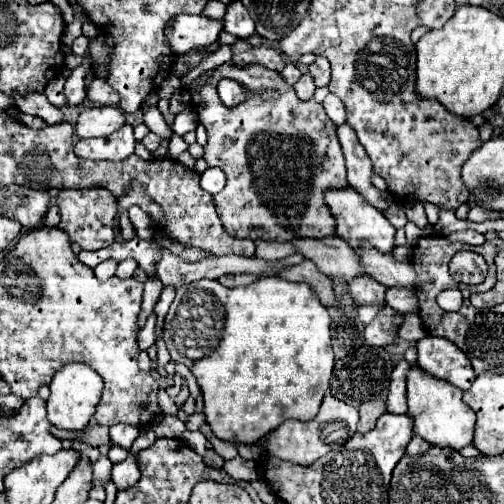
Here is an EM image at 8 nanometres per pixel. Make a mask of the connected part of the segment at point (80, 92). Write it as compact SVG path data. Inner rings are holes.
M89 52L83 54L83 64L71 70L71 76L65 82L65 96L69 104L81 104L85 100L85 74L89 72Z

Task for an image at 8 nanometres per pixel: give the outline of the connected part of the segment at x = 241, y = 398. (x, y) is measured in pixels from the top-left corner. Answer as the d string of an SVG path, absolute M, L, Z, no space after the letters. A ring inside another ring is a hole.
M263 276L247 286L227 288L219 280L183 284L165 316L163 340L171 360L191 368L205 400L207 424L221 440L255 444L269 430L289 418L311 420L329 390L333 372L331 350L333 318L309 284L295 284L281 276Z

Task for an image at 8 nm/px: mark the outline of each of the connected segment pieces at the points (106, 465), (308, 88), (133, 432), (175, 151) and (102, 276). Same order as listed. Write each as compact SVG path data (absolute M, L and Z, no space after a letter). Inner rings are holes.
M101 456L97 462L93 462L93 486L105 486L111 482L111 460Z
M303 74L293 88L295 88L295 92L297 92L297 96L299 96L301 100L309 100L309 98L315 94L313 76L311 76L311 74Z
M123 424L111 426L111 442L125 448L127 452L131 450L131 444L135 442L137 436L139 436L139 430L135 426L123 426Z
M173 134L169 143L169 153L170 156L173 159L177 159L177 157L184 152L185 150L187 150L188 148L188 144L184 141L183 137L178 136L176 134Z
M107 260L107 262L101 262L93 272L99 280L107 280L111 274L115 274L115 268L117 268L117 260Z

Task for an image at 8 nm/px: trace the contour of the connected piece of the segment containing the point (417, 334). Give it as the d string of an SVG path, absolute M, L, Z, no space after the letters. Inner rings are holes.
M403 314L403 324L401 324L401 328L399 328L399 338L417 342L417 340L421 340L425 334L427 334L427 332L425 332L425 328L423 328L423 324L421 324L421 320L419 320L417 314Z

